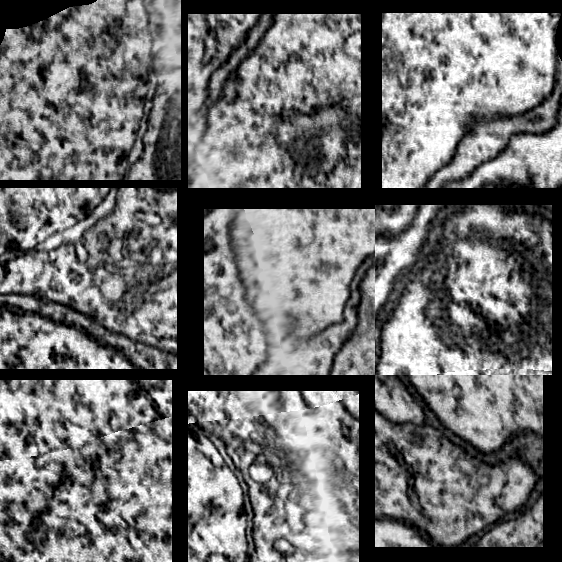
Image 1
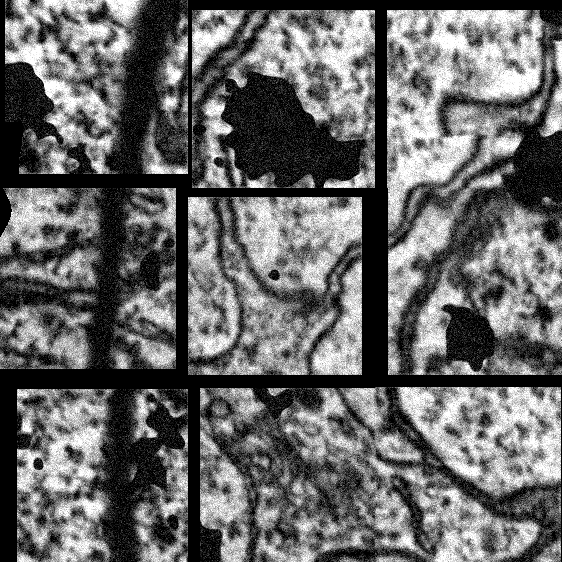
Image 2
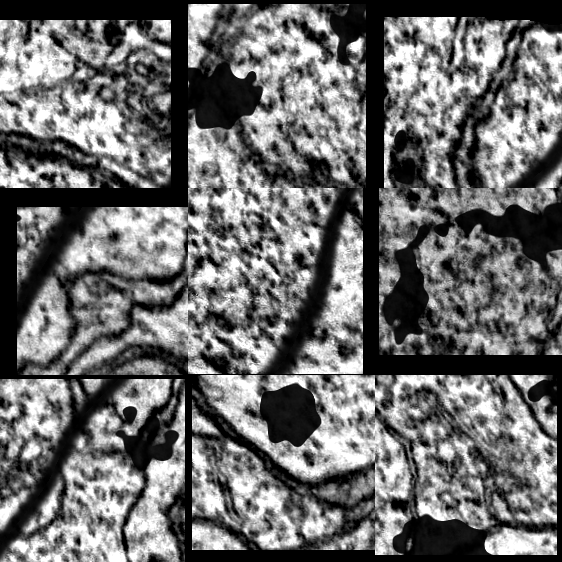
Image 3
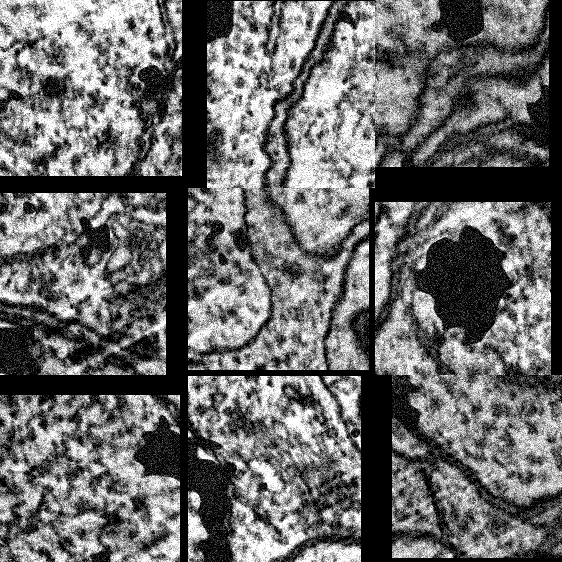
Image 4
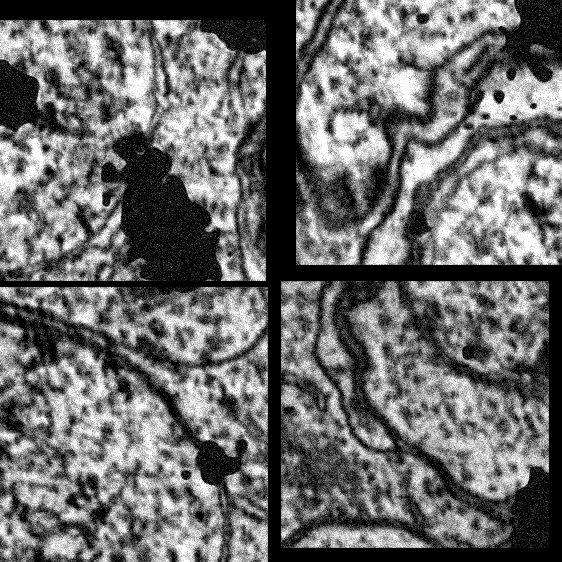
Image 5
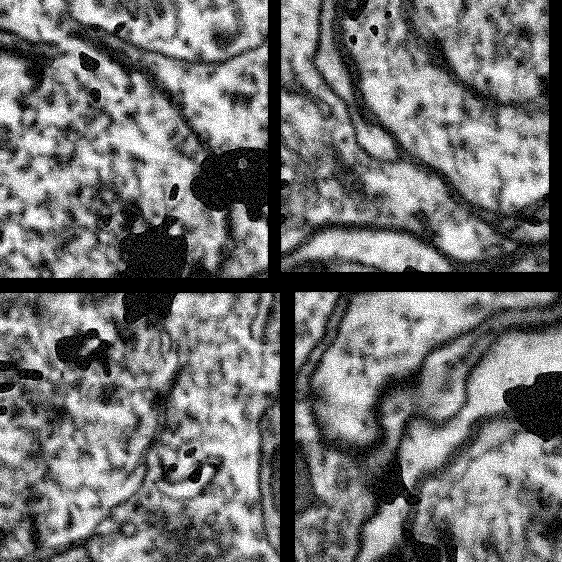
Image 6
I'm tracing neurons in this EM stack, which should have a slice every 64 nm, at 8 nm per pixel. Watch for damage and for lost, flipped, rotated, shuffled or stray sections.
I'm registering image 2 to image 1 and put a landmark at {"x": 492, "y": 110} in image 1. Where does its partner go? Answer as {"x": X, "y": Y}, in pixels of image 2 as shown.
{"x": 483, "y": 112}

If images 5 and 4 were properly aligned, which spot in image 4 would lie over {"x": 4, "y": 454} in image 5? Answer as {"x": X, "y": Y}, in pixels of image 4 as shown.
{"x": 9, "y": 469}

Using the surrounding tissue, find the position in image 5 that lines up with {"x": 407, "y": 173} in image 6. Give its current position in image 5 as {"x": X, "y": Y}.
{"x": 401, "y": 465}

